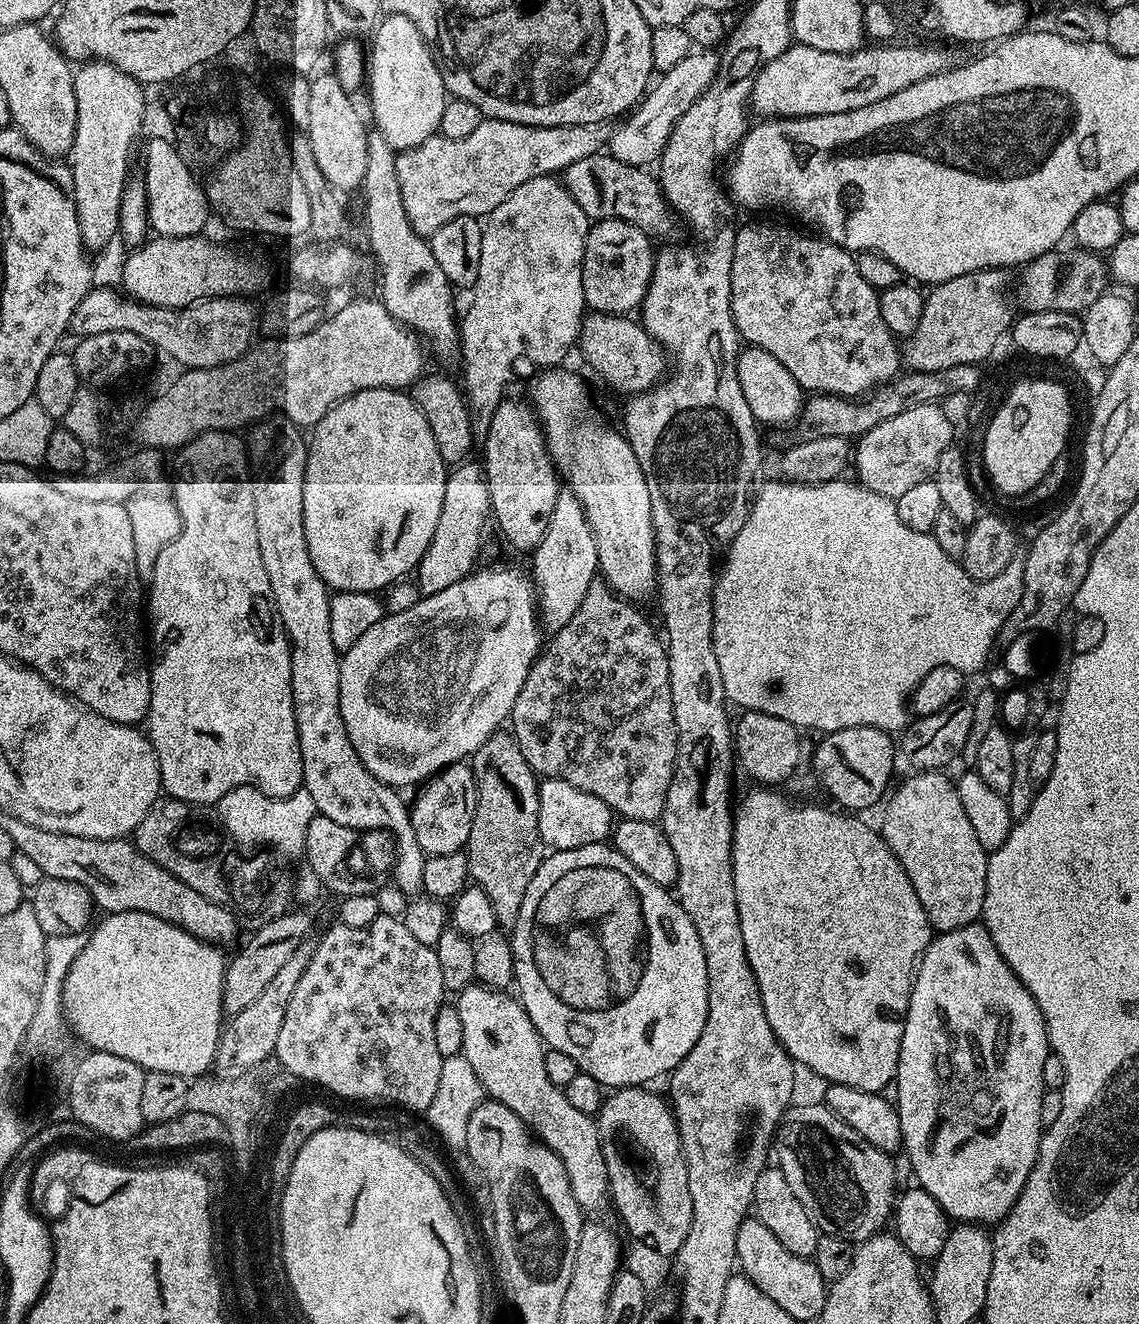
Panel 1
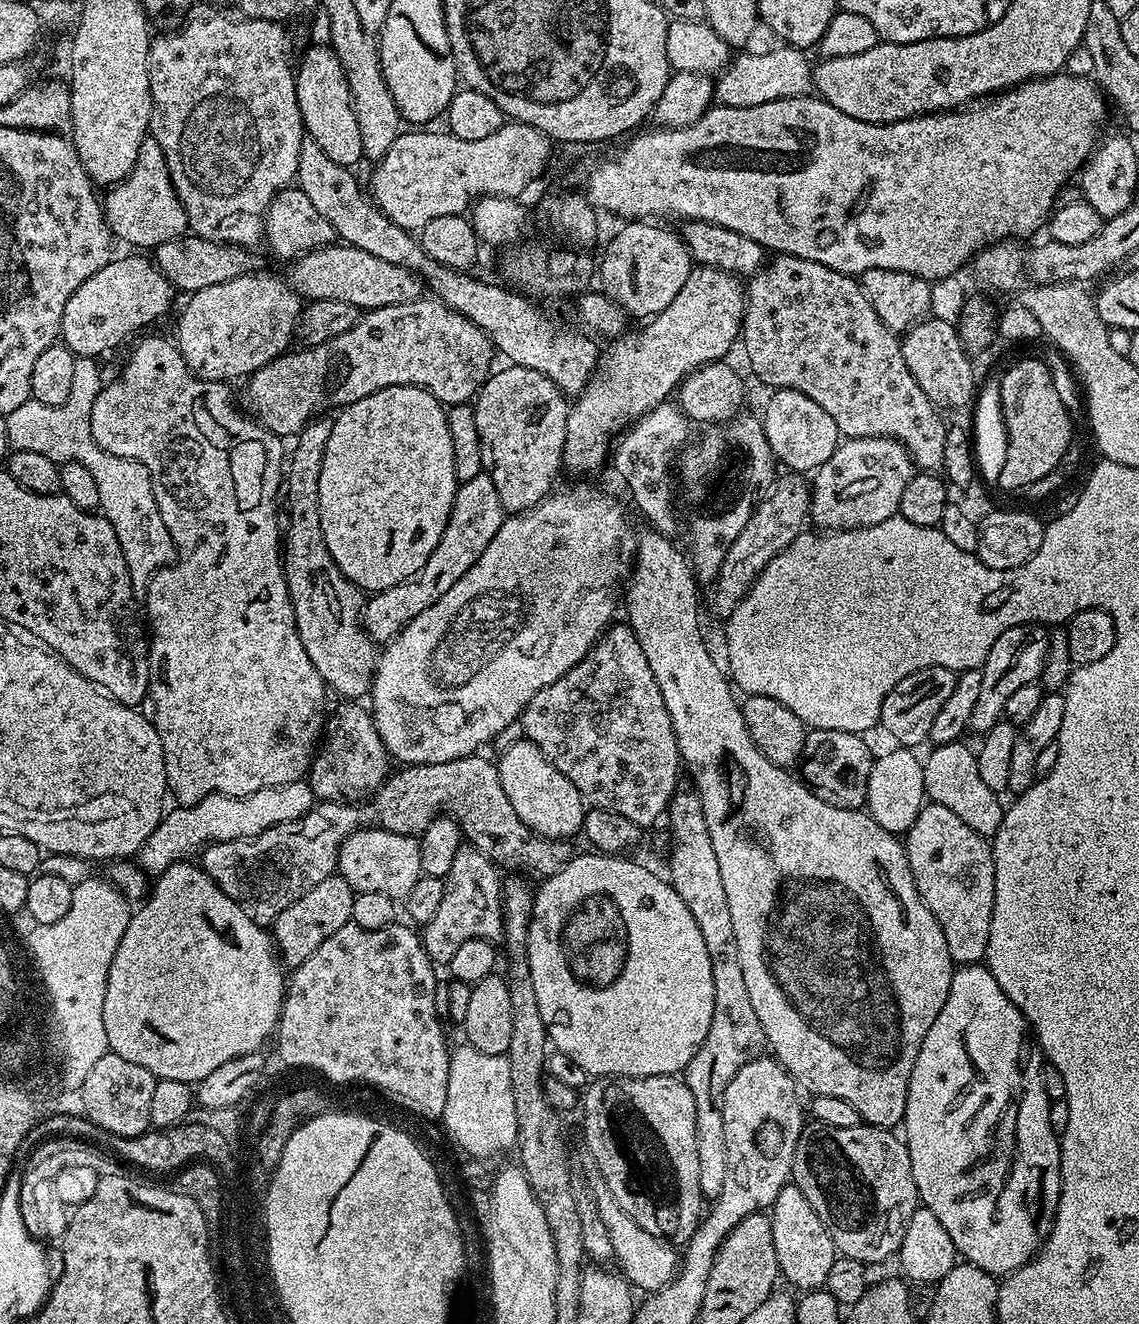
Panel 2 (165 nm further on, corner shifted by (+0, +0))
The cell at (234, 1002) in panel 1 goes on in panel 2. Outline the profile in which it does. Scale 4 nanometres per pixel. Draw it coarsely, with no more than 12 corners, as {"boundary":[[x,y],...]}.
{"boundary":[[339,874],[270,925],[283,967],[297,968],[350,923],[356,893]]}

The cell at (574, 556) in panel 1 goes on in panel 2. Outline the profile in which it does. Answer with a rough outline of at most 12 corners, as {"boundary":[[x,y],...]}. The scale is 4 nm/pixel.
{"boundary":[[693,267],[571,401],[563,467],[596,472],[744,327],[746,288]]}

